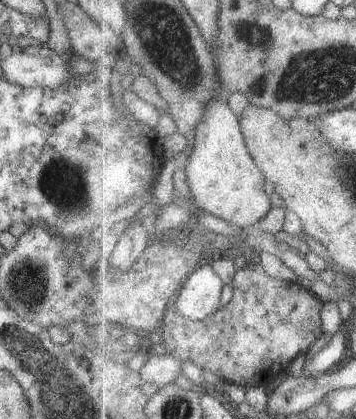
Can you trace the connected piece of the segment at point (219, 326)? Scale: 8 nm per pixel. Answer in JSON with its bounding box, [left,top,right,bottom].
[161,263,326,386]

